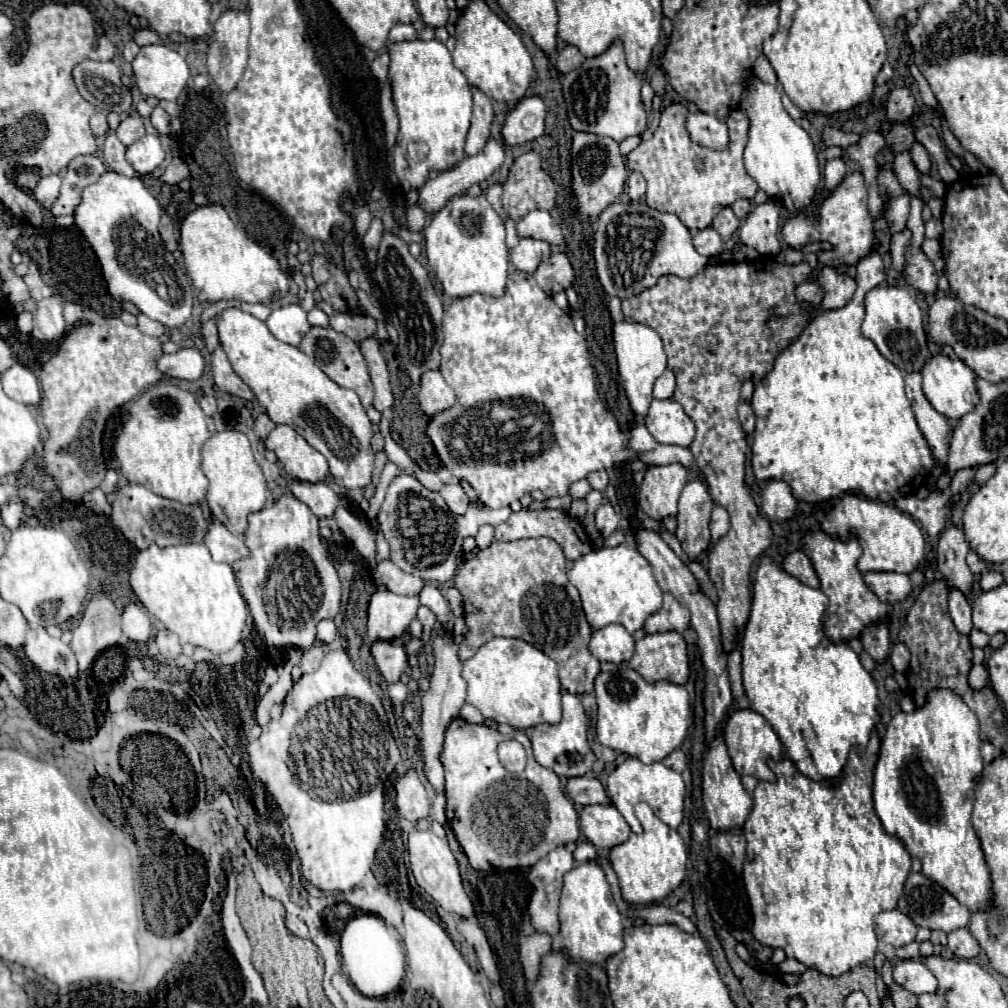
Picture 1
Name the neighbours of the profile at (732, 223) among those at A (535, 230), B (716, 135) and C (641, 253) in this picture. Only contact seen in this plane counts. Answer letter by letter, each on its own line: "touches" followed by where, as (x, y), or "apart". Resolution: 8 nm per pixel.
A: apart
B: apart
C: apart

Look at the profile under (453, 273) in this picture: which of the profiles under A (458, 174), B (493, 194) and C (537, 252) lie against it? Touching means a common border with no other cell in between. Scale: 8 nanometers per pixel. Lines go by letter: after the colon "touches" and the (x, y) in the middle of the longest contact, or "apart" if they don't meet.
A: touches (446, 203)
B: touches (493, 209)
C: touches (509, 258)

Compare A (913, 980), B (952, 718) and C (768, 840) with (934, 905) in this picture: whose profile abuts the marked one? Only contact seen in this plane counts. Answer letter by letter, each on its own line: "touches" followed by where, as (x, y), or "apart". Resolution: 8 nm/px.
A: apart
B: touches (947, 891)
C: touches (902, 890)

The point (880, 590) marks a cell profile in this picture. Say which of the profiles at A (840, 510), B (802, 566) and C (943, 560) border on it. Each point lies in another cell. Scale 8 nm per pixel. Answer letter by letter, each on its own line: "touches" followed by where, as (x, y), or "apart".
A: touches (886, 571)
B: apart
C: apart

